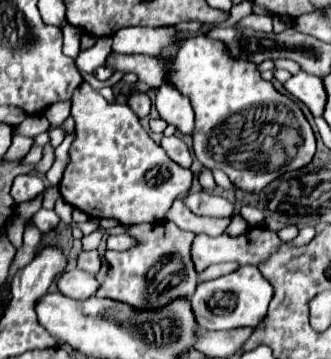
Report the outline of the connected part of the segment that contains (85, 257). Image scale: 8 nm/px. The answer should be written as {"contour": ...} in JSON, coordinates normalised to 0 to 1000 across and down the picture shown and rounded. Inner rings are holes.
{"contour":[[[290,694],[269,696],[269,702],[245,702],[233,741],[251,747],[251,752],[263,752],[263,758],[275,758],[275,763],[293,763],[299,747],[305,747],[305,716],[299,702]]]}

